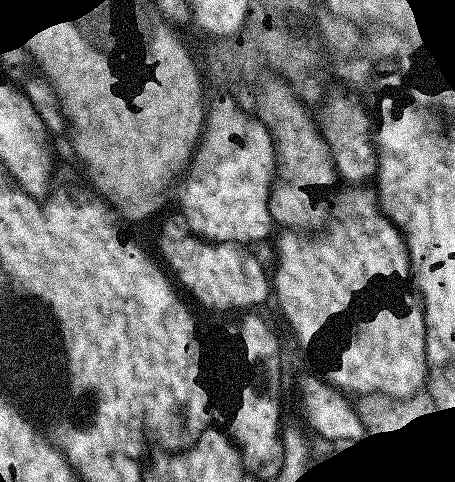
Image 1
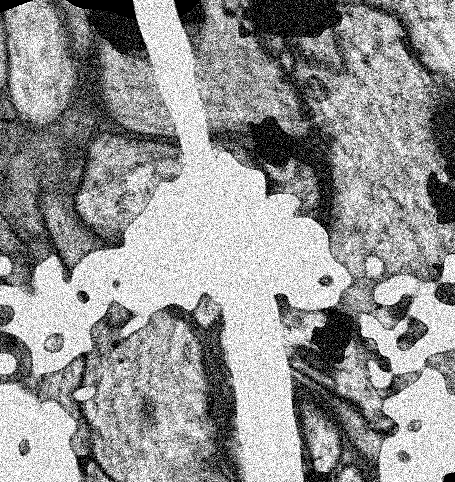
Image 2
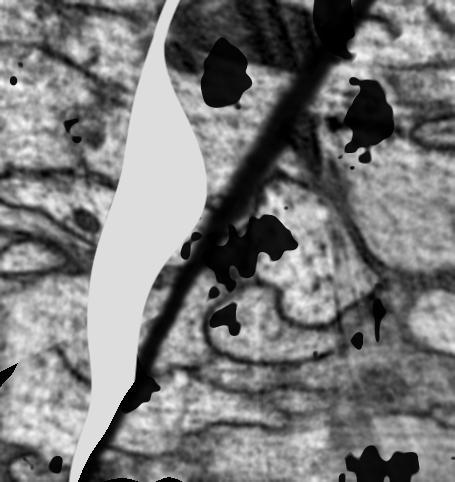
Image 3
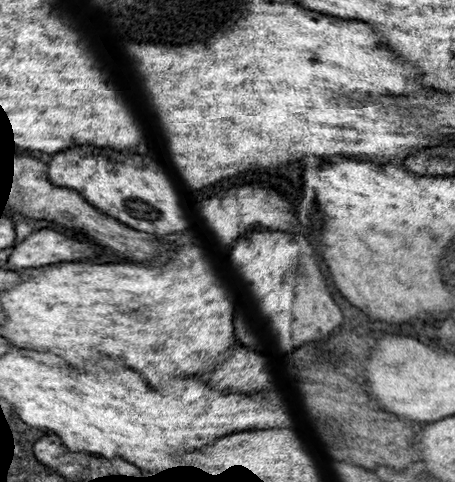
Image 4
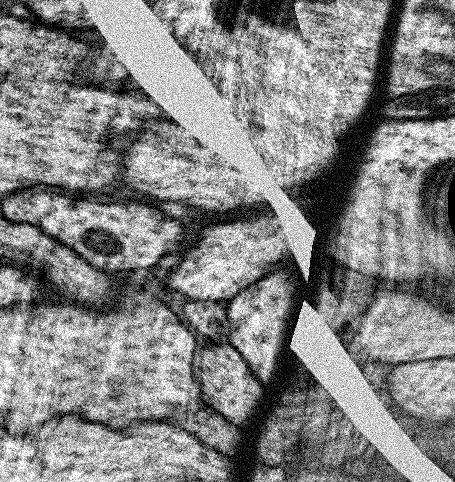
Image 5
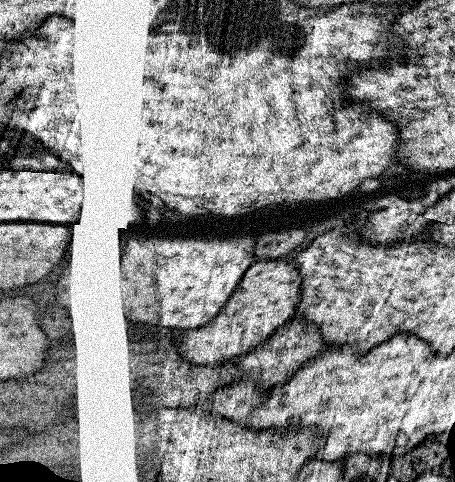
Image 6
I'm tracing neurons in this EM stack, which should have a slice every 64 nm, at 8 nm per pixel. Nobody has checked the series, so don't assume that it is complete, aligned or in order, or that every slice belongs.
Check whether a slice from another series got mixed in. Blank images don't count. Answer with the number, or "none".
none

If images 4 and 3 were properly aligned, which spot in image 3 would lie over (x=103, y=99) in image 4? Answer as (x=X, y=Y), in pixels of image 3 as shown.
(x=35, y=133)

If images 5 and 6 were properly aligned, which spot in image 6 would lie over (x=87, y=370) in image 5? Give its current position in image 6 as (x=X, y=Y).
(x=392, y=292)

